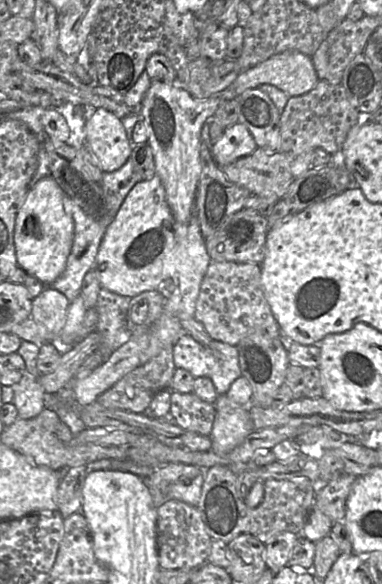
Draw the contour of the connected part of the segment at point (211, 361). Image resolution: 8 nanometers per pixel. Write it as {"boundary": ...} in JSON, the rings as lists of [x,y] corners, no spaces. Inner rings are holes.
{"boundary":[[[183,334],[173,347],[176,368],[189,371],[194,378],[208,377],[218,395],[226,394],[231,384],[242,376],[237,346],[213,341],[209,347]]]}

